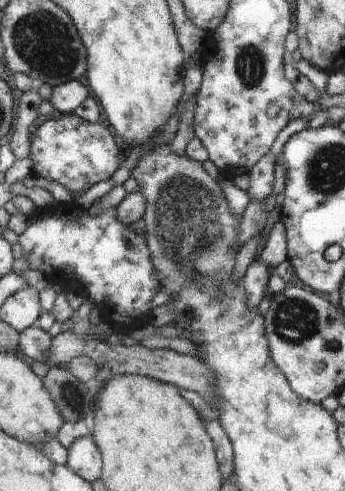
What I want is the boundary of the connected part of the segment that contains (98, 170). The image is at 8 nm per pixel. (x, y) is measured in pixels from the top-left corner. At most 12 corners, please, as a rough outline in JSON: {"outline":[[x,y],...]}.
{"outline":[[105,122],[36,124],[31,172],[70,192],[119,169]]}

